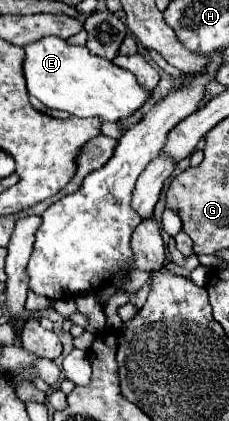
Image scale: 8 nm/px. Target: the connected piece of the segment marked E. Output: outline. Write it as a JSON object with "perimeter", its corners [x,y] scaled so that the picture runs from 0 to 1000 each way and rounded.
{"perimeter":[[[201,86],[105,109],[105,124],[114,138],[96,166],[122,219],[201,257],[288,261],[349,280],[437,276],[454,290],[507,290],[594,266],[655,223],[603,204],[576,171],[515,162],[437,133],[402,133],[376,109],[297,105],[279,90]]]}

